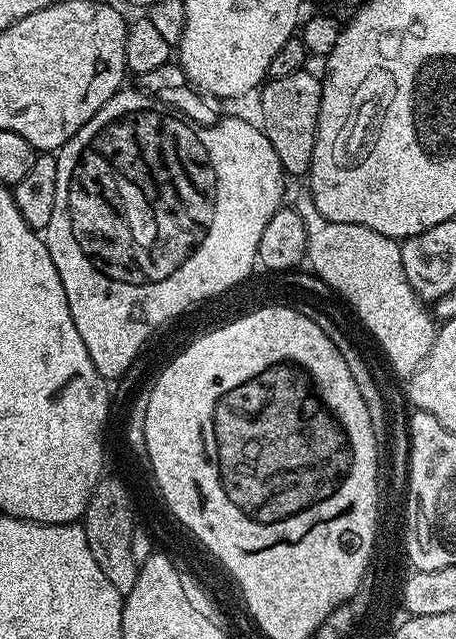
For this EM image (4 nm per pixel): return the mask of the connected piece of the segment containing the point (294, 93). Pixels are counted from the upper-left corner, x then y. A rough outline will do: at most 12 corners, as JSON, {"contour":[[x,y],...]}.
{"contour":[[270,79],[260,126],[287,176],[309,172],[322,79]]}

